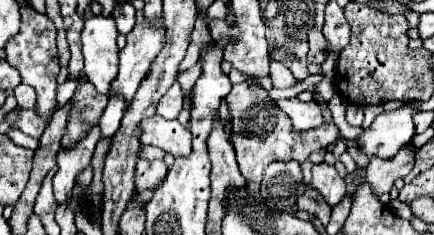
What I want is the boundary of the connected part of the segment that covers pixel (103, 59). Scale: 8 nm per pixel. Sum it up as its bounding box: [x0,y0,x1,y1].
[82,16,118,94]

